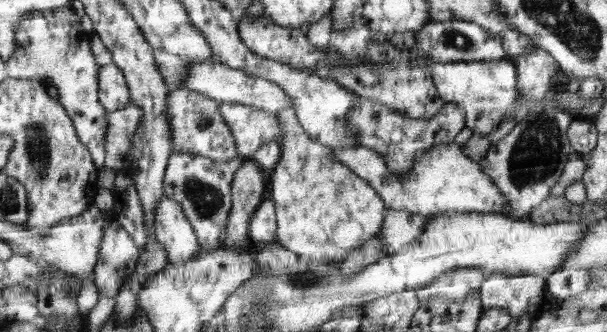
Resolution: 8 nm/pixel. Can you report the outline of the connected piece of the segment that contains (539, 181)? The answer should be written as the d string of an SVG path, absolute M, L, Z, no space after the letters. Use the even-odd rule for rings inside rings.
M547 98L536 109L523 117L507 137L492 144L486 158L481 161L482 170L502 189L508 199L507 216L523 220L531 215L534 207L541 205L550 195L553 186L564 172L571 152L569 126L574 122L569 112Z

